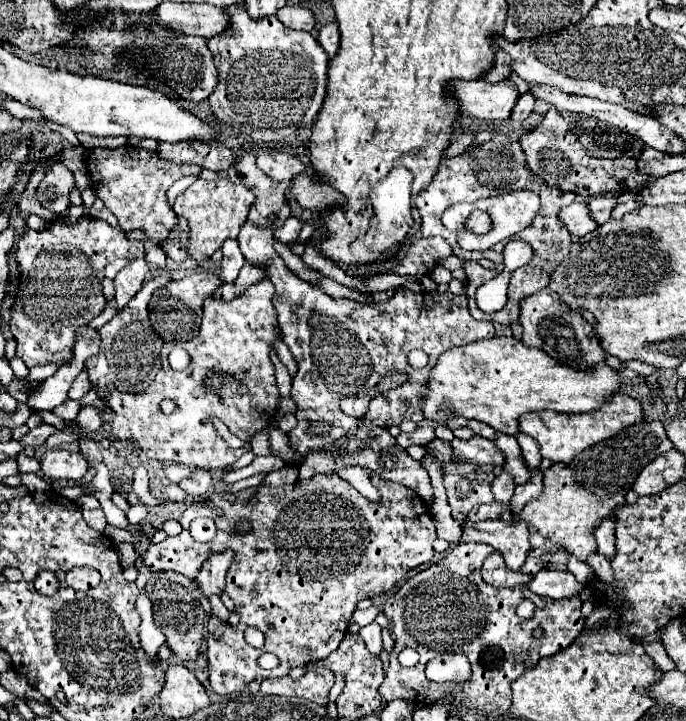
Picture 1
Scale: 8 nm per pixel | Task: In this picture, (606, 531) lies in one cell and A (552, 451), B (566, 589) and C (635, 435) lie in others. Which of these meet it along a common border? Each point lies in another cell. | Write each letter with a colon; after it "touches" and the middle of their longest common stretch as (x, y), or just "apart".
A: apart
B: apart
C: touches (596, 527)

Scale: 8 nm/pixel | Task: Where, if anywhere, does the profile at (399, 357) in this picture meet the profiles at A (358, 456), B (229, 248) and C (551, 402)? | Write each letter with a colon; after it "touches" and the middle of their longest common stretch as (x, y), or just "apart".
A: touches (332, 442)
B: touches (241, 250)
C: touches (437, 361)

